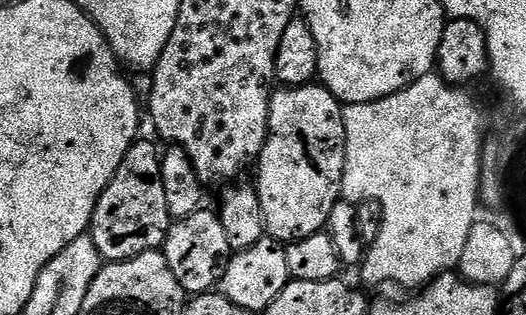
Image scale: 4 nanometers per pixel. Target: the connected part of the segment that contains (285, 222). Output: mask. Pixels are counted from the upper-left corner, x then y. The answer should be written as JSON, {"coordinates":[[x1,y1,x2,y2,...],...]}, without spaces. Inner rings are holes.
{"coordinates":[[320,83,274,88,273,95,269,99,269,134,265,140,261,156,255,162,256,169,257,185,255,184,255,192,261,204,263,229,268,236,272,237,274,241,292,243,294,241,302,241,311,235,322,232,329,224,331,211,342,200,341,184,343,183,343,175,345,174,345,114,342,102,338,101,336,95,330,89,326,89]]}

